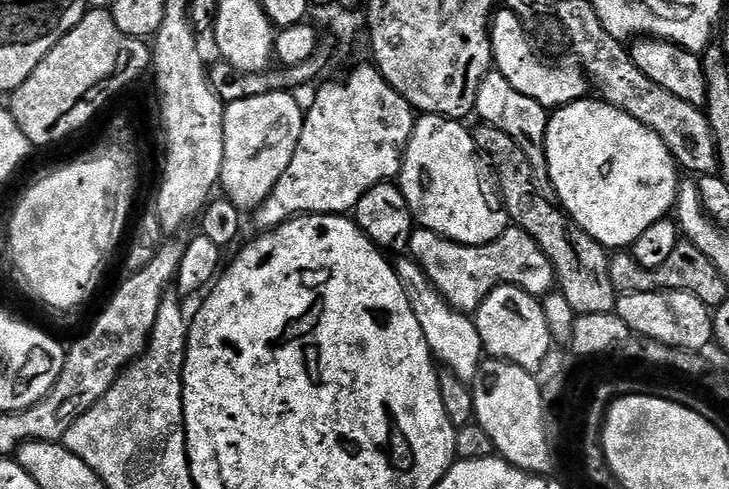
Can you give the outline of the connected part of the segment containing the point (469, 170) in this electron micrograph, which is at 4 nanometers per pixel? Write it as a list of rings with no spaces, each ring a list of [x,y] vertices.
[[[421,115],[416,121],[412,137],[408,140],[408,146],[404,149],[404,165],[400,168],[398,183],[406,198],[406,206],[410,206],[412,211],[412,219],[419,227],[437,232],[459,244],[489,244],[506,231],[510,221],[508,213],[502,210],[501,205],[491,204],[484,193],[476,143],[472,132],[464,127],[461,121],[448,120],[445,116]]]

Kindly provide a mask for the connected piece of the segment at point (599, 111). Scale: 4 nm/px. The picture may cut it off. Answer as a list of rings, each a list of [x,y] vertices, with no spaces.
[[[603,98],[592,99],[575,100],[549,115],[548,177],[559,207],[578,227],[603,248],[624,250],[638,234],[675,209],[678,165],[666,142],[654,130],[610,106]]]

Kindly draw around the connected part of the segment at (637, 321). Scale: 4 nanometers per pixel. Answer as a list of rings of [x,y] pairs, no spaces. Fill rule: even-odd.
[[[626,292],[617,295],[615,314],[618,318],[622,318],[622,322],[626,322],[629,333],[671,348],[685,348],[687,352],[703,353],[704,347],[713,343],[712,312],[699,298],[694,298],[694,294],[685,292],[630,294]]]

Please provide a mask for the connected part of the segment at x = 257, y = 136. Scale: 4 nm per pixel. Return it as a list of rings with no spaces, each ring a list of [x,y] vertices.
[[[271,92],[227,105],[224,110],[224,153],[219,187],[241,213],[252,214],[286,174],[302,138],[305,109],[292,92]]]

